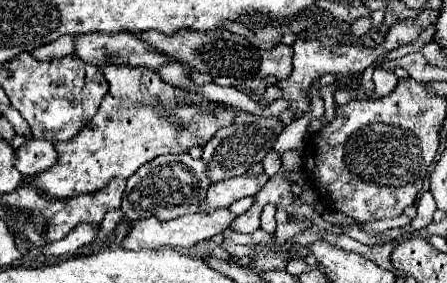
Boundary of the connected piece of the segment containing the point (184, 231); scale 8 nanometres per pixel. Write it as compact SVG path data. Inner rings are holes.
M221 207L221 209L213 209L213 211L207 211L207 213L195 213L195 215L183 215L183 217L177 217L177 219L171 219L171 221L155 221L155 217L147 217L147 221L137 221L133 223L133 229L131 233L125 237L123 241L123 247L125 249L141 249L141 247L147 247L147 249L157 249L157 247L191 247L195 245L197 241L203 241L203 239L211 239L213 235L217 233L223 233L231 221L235 219L237 215L231 213L229 209Z

